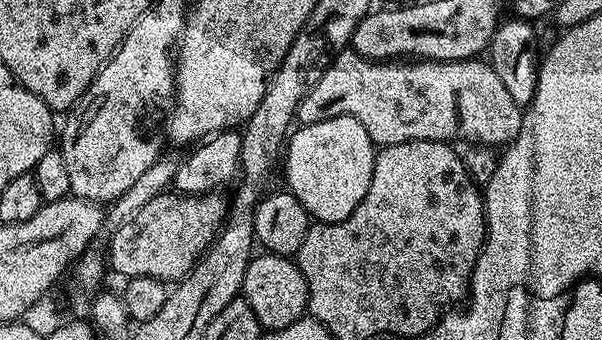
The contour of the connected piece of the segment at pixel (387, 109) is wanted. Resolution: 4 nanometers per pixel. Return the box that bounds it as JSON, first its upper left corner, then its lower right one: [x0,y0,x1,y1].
[294,49,523,147]

